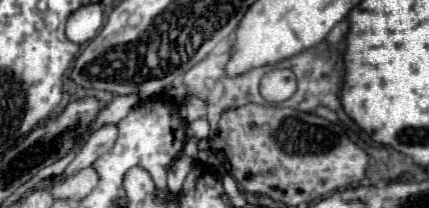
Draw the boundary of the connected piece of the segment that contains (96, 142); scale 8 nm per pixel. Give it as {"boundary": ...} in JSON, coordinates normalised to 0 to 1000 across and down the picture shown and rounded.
{"boundary":[[[249,601],[249,611],[235,611],[231,630],[221,630],[203,668],[203,688],[189,707],[189,726],[175,745],[175,764],[156,793],[147,841],[166,851],[189,813],[212,803],[221,764],[231,764],[240,736],[249,736],[263,707],[268,668],[273,668],[273,611],[268,601]]]}

